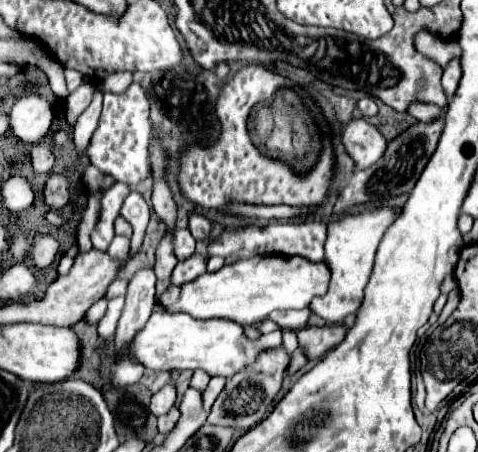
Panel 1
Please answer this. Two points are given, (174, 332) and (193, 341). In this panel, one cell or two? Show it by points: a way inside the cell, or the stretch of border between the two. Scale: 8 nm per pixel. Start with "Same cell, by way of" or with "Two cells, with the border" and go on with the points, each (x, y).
Same cell, by way of (184, 333)

